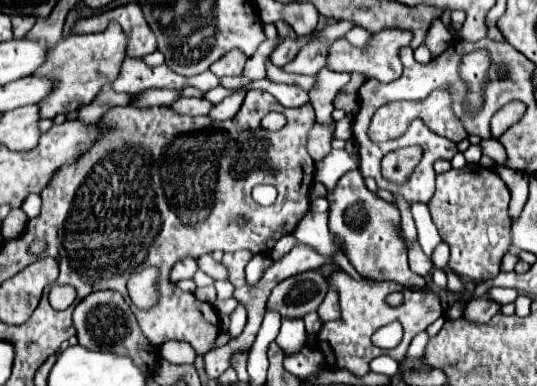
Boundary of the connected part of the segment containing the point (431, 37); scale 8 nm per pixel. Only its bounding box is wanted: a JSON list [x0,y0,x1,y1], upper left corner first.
[424,19,452,60]

